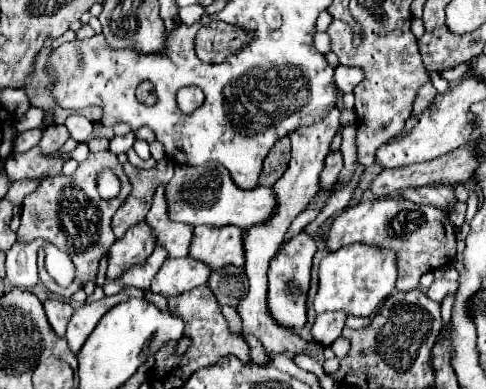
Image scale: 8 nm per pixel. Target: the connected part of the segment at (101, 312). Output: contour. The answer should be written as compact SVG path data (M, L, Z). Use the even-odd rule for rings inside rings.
M127 286L125 290L121 290L119 294L115 296L105 296L101 298L99 302L93 302L93 304L83 304L81 308L77 308L67 324L67 342L69 342L69 348L77 354L81 350L81 346L85 344L87 336L93 332L93 328L97 326L97 322L119 302L125 302L129 298L145 298L145 292L141 288L135 288L135 286Z

